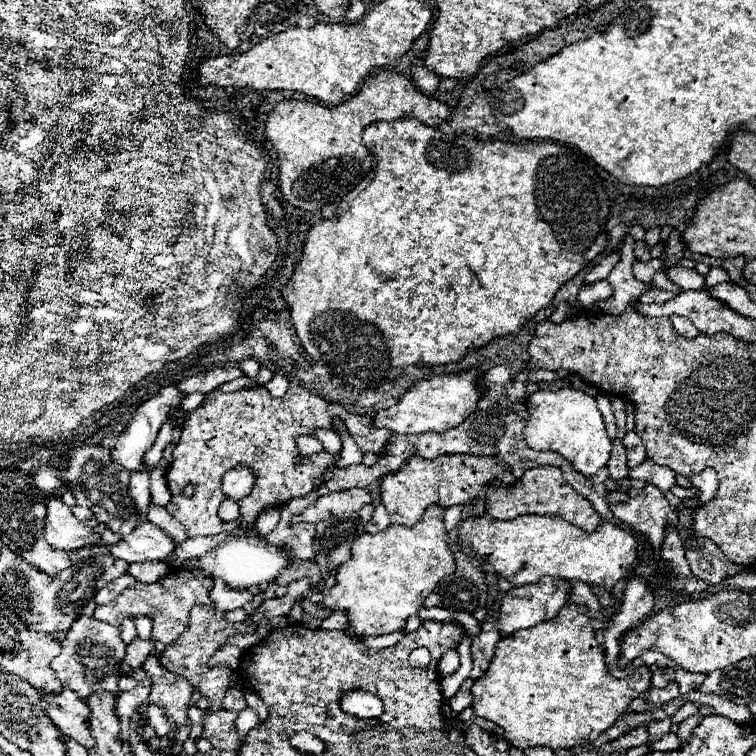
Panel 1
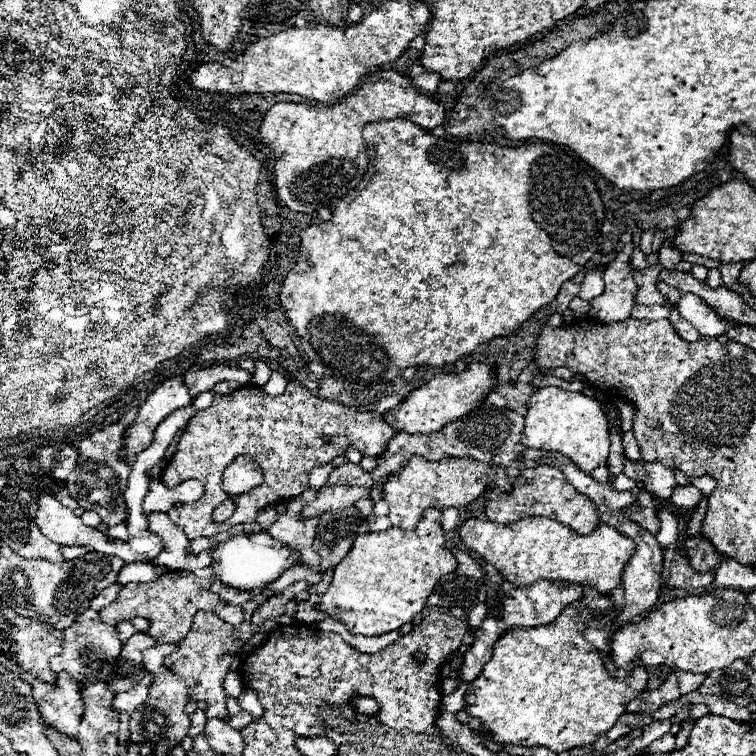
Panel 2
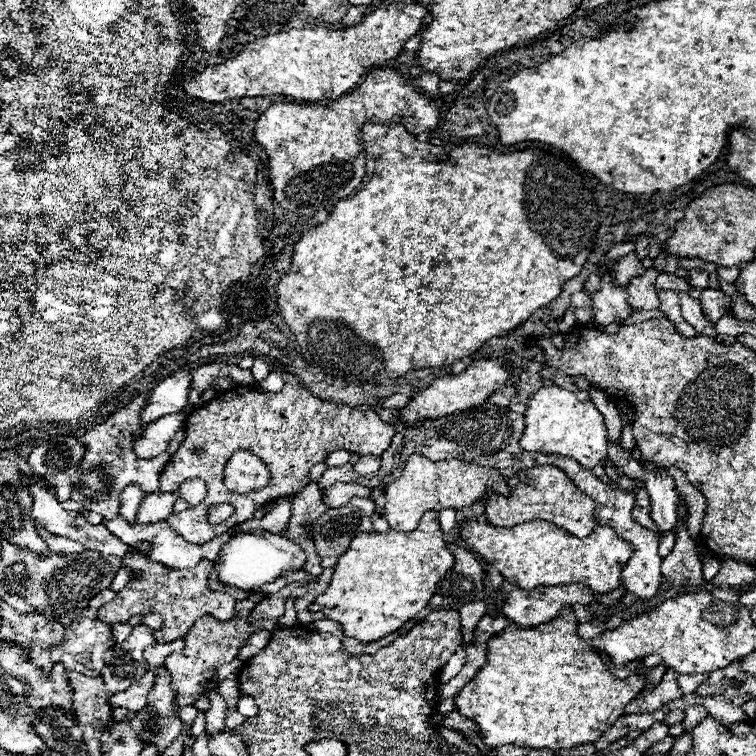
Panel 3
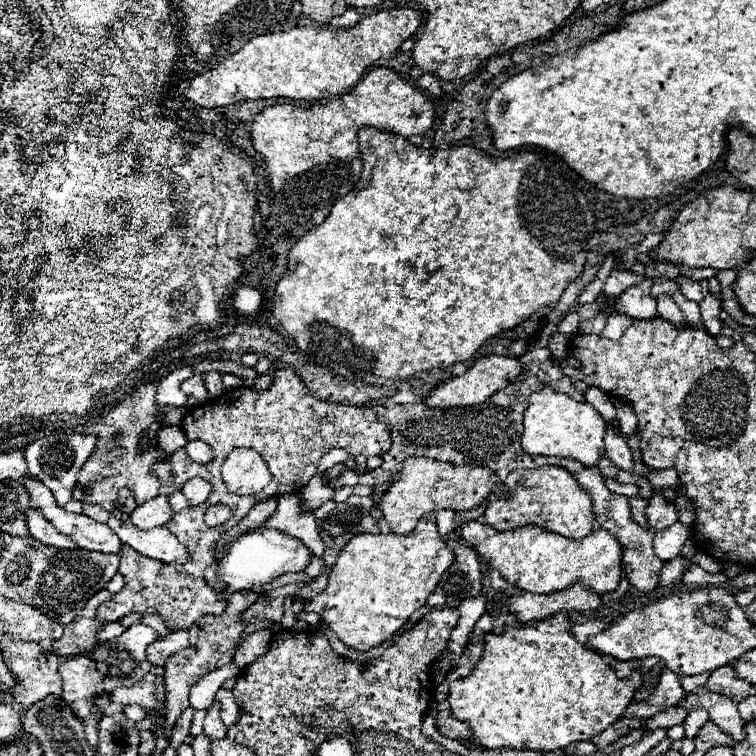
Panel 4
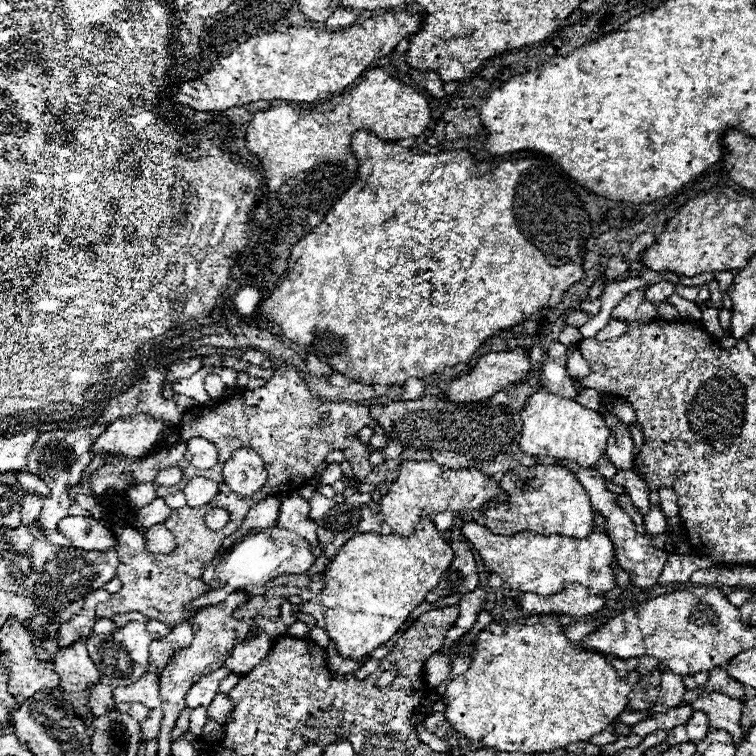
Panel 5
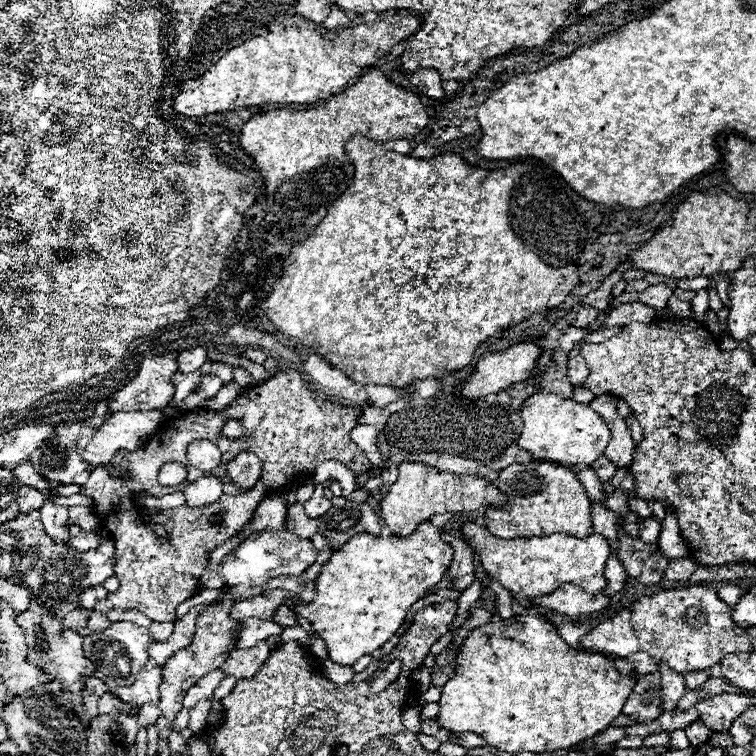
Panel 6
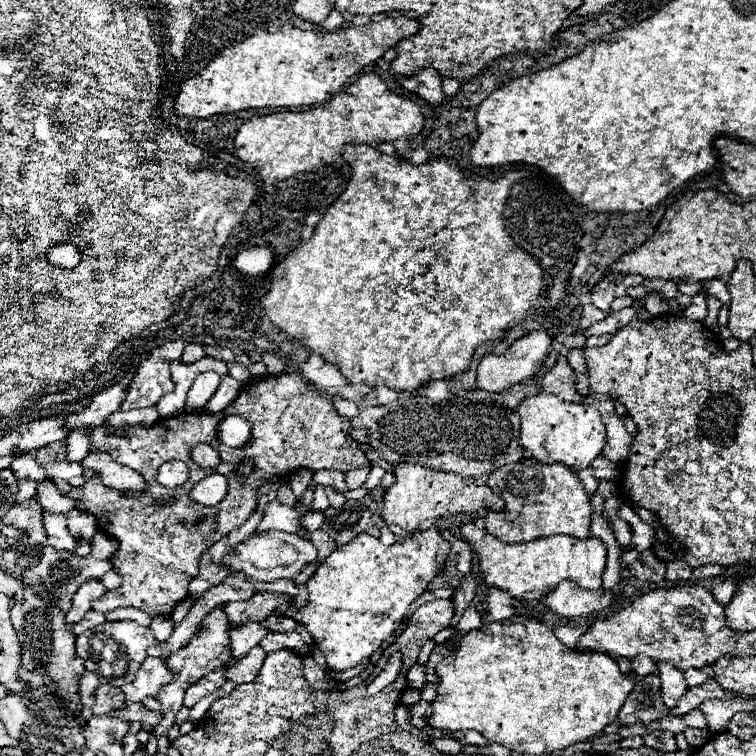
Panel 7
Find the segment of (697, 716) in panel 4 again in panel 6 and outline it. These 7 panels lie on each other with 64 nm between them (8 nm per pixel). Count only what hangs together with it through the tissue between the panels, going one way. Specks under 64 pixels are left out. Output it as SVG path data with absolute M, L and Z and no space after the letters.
M694 722L694 724L690 724L690 726L686 728L686 736L688 736L688 740L690 740L690 746L694 746L694 748L702 746L702 744L710 738L710 734L712 734L712 732L708 732L708 728L704 728L702 722Z

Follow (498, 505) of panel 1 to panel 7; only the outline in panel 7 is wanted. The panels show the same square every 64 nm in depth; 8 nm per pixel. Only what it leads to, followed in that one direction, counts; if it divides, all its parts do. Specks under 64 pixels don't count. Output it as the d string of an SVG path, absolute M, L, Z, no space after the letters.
M526 458L490 472L486 484L506 504L504 512L490 512L484 518L484 528L488 526L494 530L508 530L510 526L510 534L490 532L498 540L508 544L524 544L554 534L566 534L574 538L590 536L590 516L592 516L590 498L584 486L580 484L576 472L572 472L570 468L562 464L548 466L538 462L536 458Z

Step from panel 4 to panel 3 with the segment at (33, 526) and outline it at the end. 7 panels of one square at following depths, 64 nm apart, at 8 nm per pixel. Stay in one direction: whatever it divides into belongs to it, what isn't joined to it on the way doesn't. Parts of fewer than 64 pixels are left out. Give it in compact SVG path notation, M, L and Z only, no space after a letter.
M34 522L34 526L36 526L38 536L48 544L48 548L50 548L52 552L66 552L66 550L68 550L70 554L76 554L76 552L86 550L84 546L76 544L74 540L68 540L68 538L60 538L60 536L52 536L52 534L48 534L38 522Z

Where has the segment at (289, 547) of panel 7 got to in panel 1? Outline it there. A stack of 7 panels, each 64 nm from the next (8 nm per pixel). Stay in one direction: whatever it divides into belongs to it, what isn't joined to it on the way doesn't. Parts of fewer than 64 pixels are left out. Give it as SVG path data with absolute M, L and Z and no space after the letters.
M232 536L230 542L218 544L214 550L210 550L206 556L198 560L186 560L188 570L190 568L202 568L212 578L222 578L230 588L250 588L260 584L270 584L278 578L278 574L290 566L290 556L280 546L268 544L264 536L248 538L248 536Z

